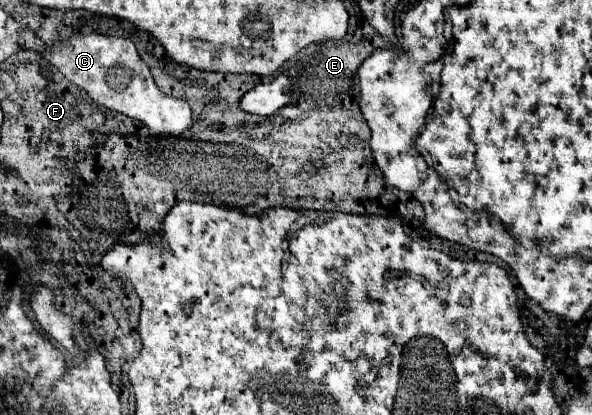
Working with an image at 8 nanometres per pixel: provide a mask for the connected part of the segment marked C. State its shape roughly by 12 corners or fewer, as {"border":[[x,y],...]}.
{"border":[[74,35],[48,61],[98,105],[178,135],[164,95],[130,39]]}

